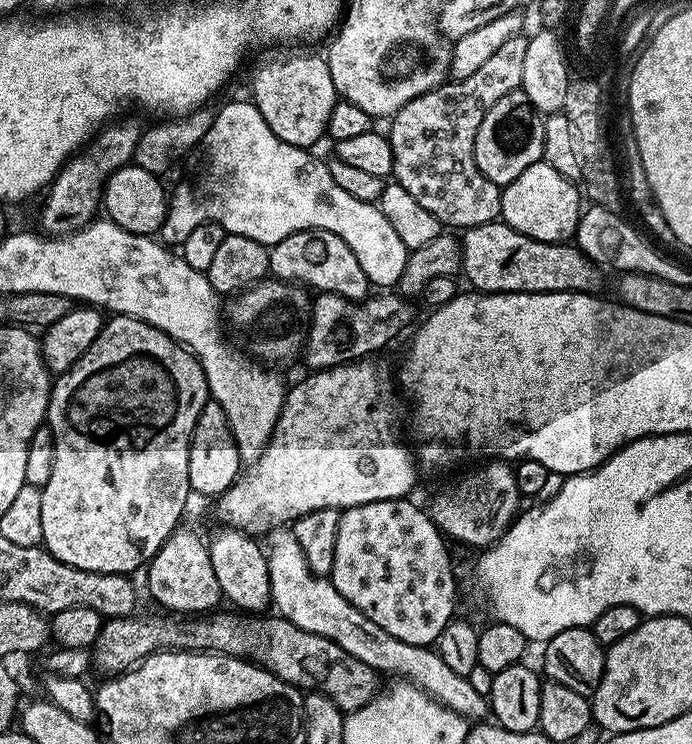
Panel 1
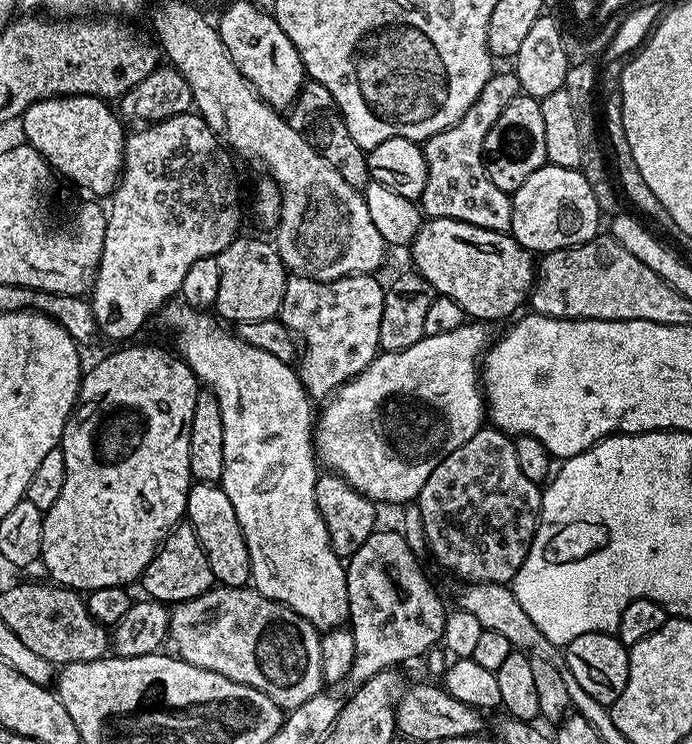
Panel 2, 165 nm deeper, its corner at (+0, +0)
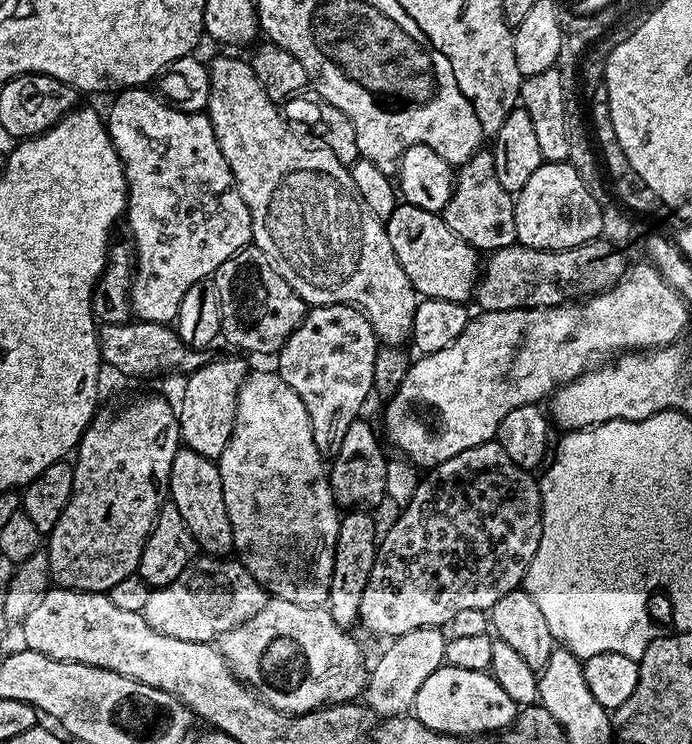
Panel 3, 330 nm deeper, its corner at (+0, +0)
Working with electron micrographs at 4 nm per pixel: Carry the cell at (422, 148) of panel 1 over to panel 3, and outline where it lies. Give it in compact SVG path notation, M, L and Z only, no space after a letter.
M491 151L475 152L469 160L459 165L452 185L452 197L450 202L446 202L442 213L446 226L454 234L458 234L458 238L484 254L502 250L517 243L515 213L513 193L507 192L502 182L498 182Z

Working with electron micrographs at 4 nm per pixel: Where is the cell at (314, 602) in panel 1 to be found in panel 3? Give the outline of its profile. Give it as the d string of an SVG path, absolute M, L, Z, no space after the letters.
M253 371L241 386L234 430L226 450L222 450L218 467L222 478L222 494L226 498L226 510L230 514L234 552L240 563L246 566L246 570L250 570L250 574L264 587L265 592L275 599L294 602L298 606L307 608L321 607L327 601L330 590L330 578L334 570L334 546L340 529L341 513L338 511L336 501L332 498L332 488L328 485L325 461L314 446L314 434L310 430L310 414L306 414L306 406L302 406L302 398L298 398L298 394L294 394L294 390L290 390L290 386L286 386L286 382L282 382L282 378L275 371Z

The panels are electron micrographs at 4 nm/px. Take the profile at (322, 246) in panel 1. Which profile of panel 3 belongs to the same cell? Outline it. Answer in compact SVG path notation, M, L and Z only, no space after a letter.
M317 304L309 307L304 320L280 347L278 374L306 406L314 446L321 457L338 454L350 422L361 415L360 407L373 395L374 362L378 351L376 331L363 312L352 304Z

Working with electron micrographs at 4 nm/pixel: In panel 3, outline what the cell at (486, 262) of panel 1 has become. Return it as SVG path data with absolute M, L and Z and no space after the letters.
M400 202L394 214L390 214L386 227L394 258L398 258L417 294L424 298L446 298L459 304L473 299L482 271L481 257L477 249L450 231L443 215Z

